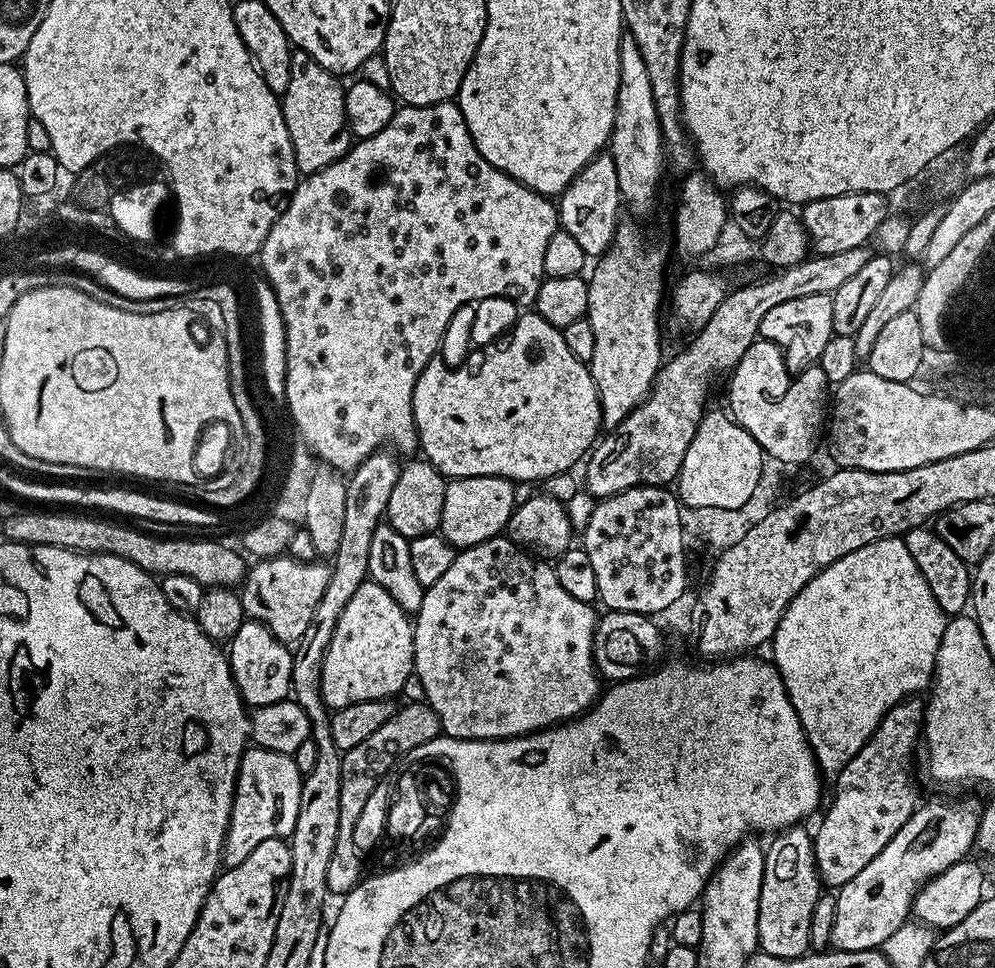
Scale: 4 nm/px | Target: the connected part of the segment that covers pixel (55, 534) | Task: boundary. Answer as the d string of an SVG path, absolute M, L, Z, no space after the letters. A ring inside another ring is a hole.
M72 510L58 511L62 512L16 512L6 517L3 539L14 544L41 544L58 546L71 552L121 556L147 572L178 572L205 586L236 586L246 575L245 557L216 540L163 540L160 536L127 528L124 524L107 524L104 520L95 520L92 514L75 516L76 512Z

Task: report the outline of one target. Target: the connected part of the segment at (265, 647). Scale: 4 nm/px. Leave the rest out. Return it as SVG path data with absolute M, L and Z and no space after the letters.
M245 619L244 625L234 634L232 640L227 641L226 655L228 666L232 669L232 680L236 683L236 689L240 692L241 701L245 705L252 704L253 709L270 706L271 703L278 703L280 700L289 699L292 691L292 657L289 645L278 642L274 634L265 624L259 624L257 620Z

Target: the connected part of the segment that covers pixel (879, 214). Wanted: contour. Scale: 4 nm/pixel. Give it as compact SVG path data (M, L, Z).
M847 192L830 198L818 198L799 209L800 221L808 235L811 251L838 254L842 250L863 248L890 214L889 197L883 192Z

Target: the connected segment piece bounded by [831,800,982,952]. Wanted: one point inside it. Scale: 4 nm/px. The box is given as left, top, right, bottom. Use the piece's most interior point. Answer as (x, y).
(869, 908)

